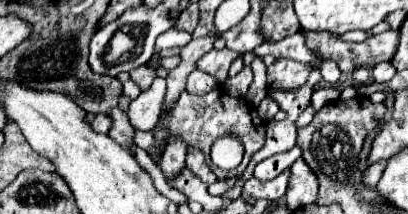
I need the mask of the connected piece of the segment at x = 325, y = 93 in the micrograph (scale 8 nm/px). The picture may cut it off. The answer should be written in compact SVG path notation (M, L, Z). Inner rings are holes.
M321 87L321 89L315 89L313 91L313 97L311 97L311 107L315 111L321 111L327 103L333 103L335 99L339 97L339 89L335 87Z

